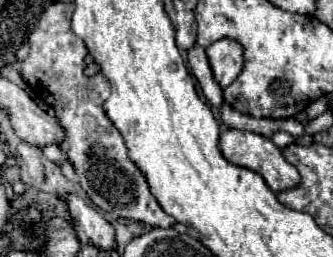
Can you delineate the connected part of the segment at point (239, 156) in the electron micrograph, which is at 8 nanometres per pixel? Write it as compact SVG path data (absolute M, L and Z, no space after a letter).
M231 128L225 134L221 134L221 152L231 164L237 164L237 166L243 166L243 168L249 168L249 170L261 174L265 178L267 186L275 194L283 192L283 190L291 190L295 186L299 186L299 182L301 182L301 176L299 176L297 168L285 160L281 148L277 148L269 138L265 138L261 134L241 132L241 130Z

